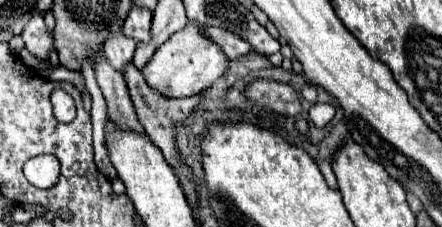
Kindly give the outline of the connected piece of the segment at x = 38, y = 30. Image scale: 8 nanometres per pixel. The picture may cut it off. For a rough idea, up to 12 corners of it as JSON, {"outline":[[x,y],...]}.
{"outline":[[41,16],[21,32],[25,48],[41,62],[49,60],[53,32]]}

